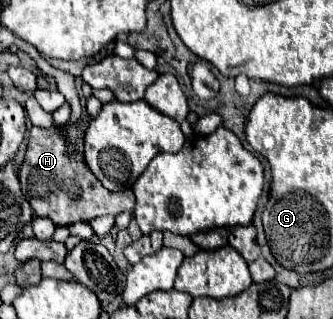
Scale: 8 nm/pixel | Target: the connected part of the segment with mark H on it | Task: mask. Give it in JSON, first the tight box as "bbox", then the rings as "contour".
{"bbox":[20,128,134,226],"contour":[[[32,128],[28,136],[28,148],[20,166],[22,194],[30,202],[36,216],[50,218],[58,226],[70,226],[74,222],[90,222],[98,216],[118,216],[124,210],[134,210],[134,194],[130,188],[122,192],[106,190],[98,178],[76,156],[76,150],[68,154],[60,128]]]}

